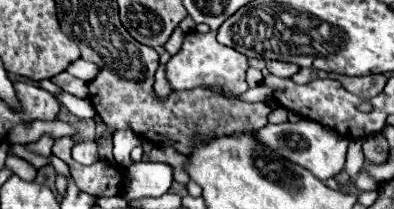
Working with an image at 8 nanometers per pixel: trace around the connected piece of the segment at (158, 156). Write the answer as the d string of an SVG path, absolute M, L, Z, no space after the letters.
M155 145L149 155L143 155L142 161L163 162L173 167L174 181L187 184L190 181L184 165L188 157L178 153L173 147L166 145Z

